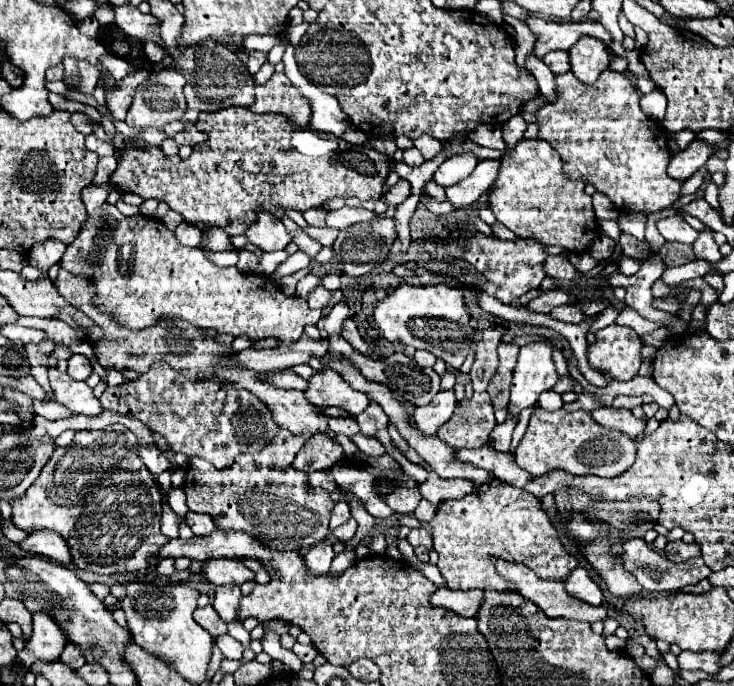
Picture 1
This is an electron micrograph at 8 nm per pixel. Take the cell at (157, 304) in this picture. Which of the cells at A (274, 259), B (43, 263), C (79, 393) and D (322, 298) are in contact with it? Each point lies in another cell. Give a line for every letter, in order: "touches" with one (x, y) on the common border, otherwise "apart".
A: touches (263, 274)
B: touches (62, 254)
C: apart
D: touches (313, 308)

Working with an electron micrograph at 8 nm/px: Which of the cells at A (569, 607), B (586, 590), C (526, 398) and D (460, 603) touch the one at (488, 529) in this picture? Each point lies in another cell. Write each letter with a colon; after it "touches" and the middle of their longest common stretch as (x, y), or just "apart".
A: touches (521, 564)
B: touches (569, 573)
C: apart
D: touches (462, 589)

